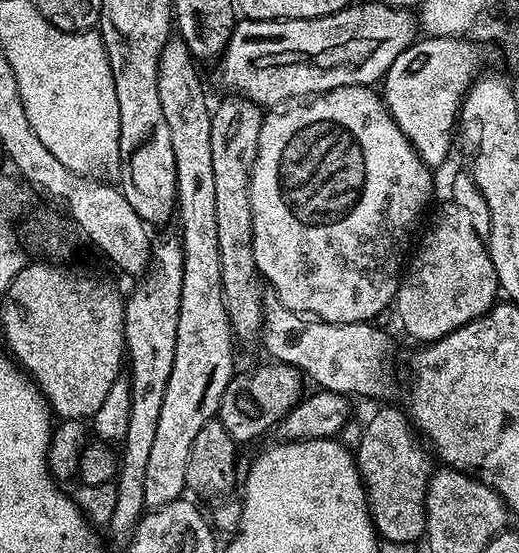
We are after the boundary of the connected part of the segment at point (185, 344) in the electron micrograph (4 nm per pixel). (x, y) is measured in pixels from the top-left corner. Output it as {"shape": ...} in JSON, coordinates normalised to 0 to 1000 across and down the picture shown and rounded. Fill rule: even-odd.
{"shape":[[[329,67],[314,83],[314,94],[306,103],[306,130],[303,132],[303,163],[310,174],[310,199],[318,203],[318,219],[326,224],[326,242],[333,253],[333,284],[337,286],[337,304],[341,306],[341,327],[345,329],[345,351],[341,354],[341,396],[353,401],[353,425],[349,423],[349,438],[353,443],[353,481],[360,485],[360,512],[349,508],[349,552],[345,553],[345,571],[341,573],[341,631],[333,638],[333,675],[326,675],[326,696],[318,696],[318,727],[310,731],[310,756],[303,761],[303,783],[295,796],[287,817],[287,834],[279,846],[279,863],[276,864],[276,882],[279,884],[277,919],[297,920],[331,910],[335,902],[347,901],[355,893],[360,877],[360,850],[364,848],[364,819],[372,797],[380,797],[380,783],[387,783],[387,776],[395,776],[399,765],[408,763],[422,749],[422,734],[426,732],[426,711],[434,711],[434,696],[441,696],[441,689],[457,676],[457,662],[453,664],[453,627],[449,618],[449,600],[445,597],[445,582],[441,580],[441,566],[434,559],[434,537],[430,535],[426,486],[426,458],[420,450],[418,425],[418,391],[416,365],[412,363],[412,327],[410,327],[410,286],[408,264],[405,260],[405,226],[408,195],[399,193],[399,172],[391,166],[391,150],[383,145],[383,128],[378,108],[368,98],[368,90],[353,80],[353,72],[343,67]]]}

